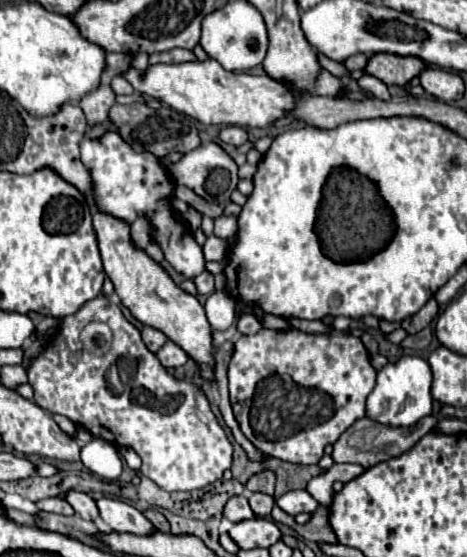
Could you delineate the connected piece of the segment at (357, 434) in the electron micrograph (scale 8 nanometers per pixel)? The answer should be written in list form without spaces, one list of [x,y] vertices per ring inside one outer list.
[[[428,415],[428,417],[420,419],[416,425],[408,427],[408,429],[388,429],[386,425],[376,425],[374,421],[368,421],[364,417],[360,421],[356,421],[348,431],[344,431],[340,435],[340,439],[334,445],[332,459],[334,459],[334,463],[358,463],[364,469],[368,469],[368,467],[372,467],[376,463],[388,461],[392,457],[400,457],[402,453],[412,449],[426,433],[430,433],[436,427],[436,423],[438,423],[438,419]]]

